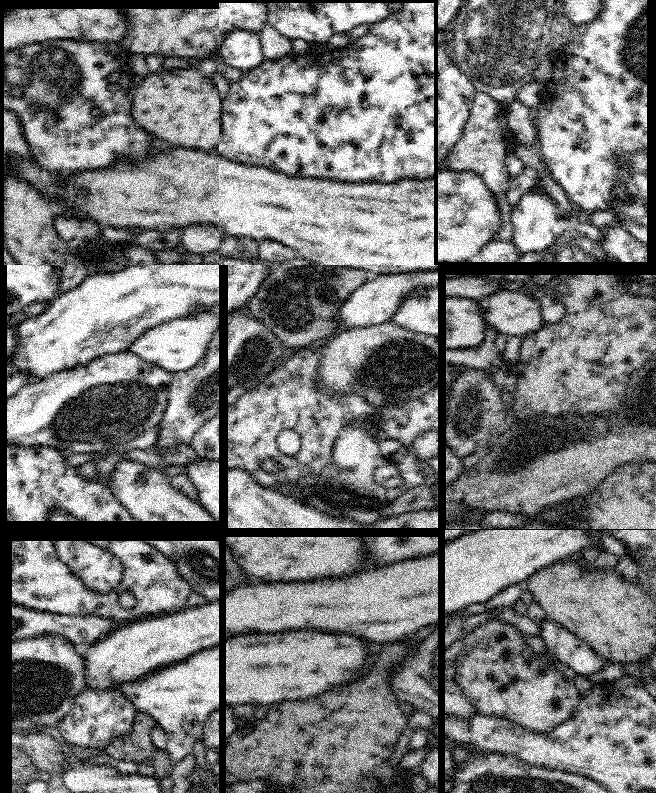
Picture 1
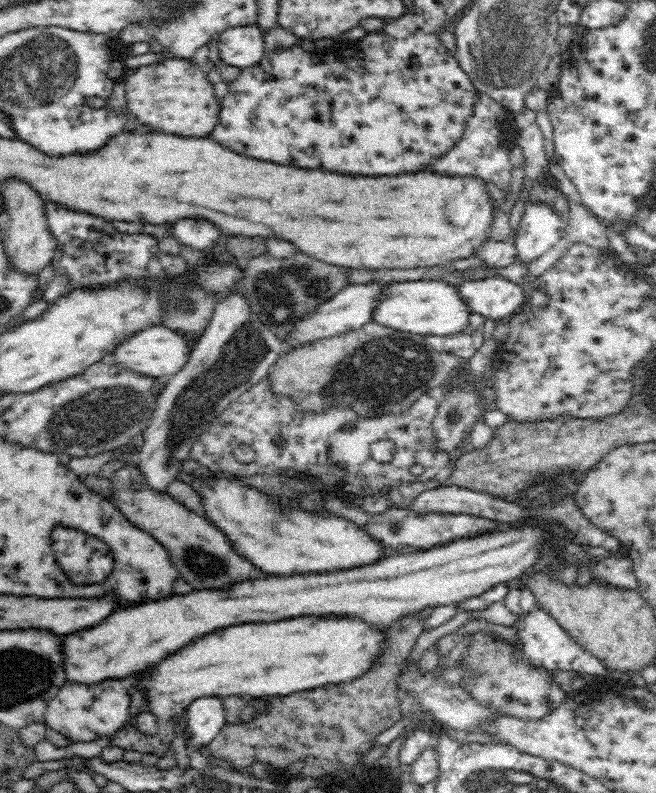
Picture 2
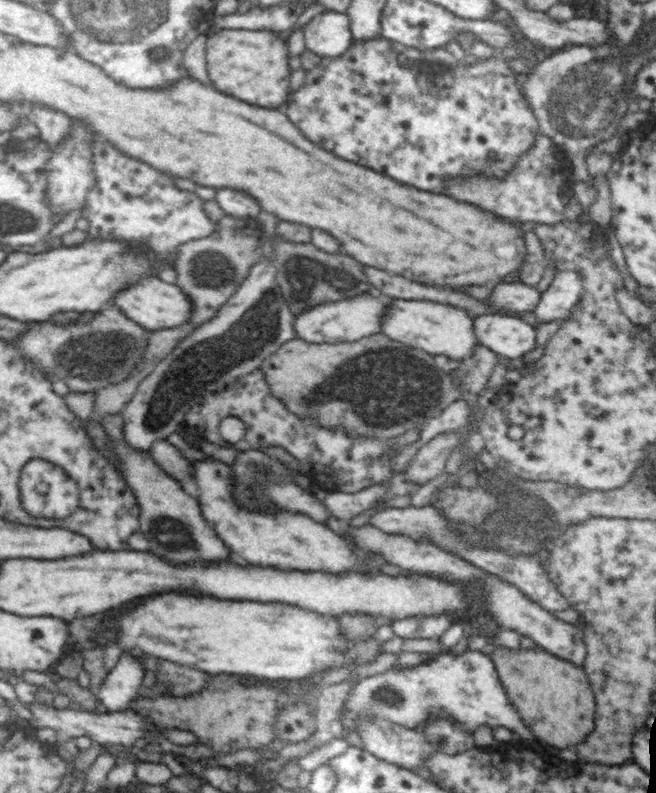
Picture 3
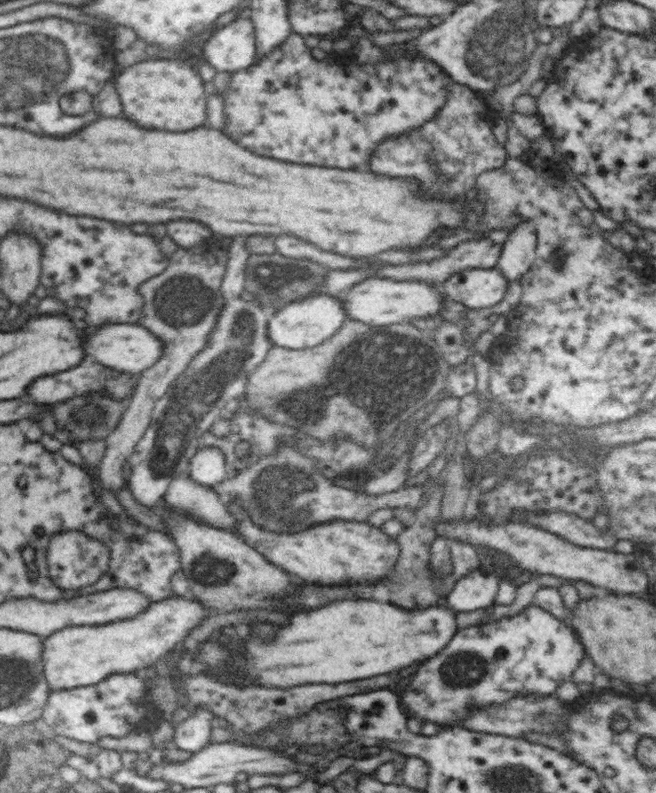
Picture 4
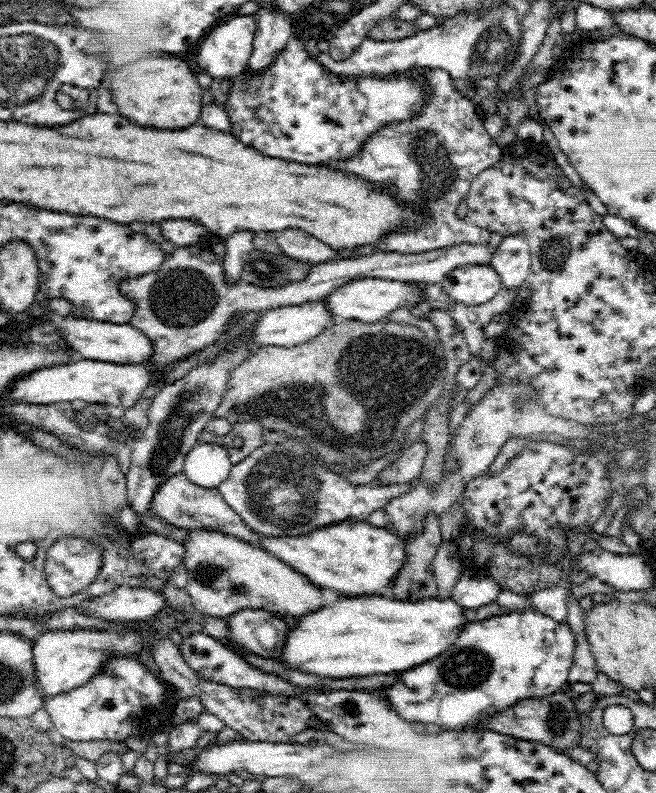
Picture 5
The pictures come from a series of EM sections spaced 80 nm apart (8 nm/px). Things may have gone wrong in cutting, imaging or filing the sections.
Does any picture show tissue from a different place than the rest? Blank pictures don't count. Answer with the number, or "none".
none

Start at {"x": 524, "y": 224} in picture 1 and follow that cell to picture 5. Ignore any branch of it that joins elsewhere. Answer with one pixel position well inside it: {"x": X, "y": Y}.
{"x": 511, "y": 261}

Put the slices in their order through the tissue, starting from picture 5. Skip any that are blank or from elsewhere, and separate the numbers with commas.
5, 4, 3, 2, 1

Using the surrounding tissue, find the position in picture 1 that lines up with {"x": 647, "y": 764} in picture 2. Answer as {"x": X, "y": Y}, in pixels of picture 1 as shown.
{"x": 654, "y": 765}

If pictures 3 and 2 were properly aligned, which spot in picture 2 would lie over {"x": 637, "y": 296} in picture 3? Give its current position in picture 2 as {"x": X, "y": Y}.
{"x": 602, "y": 221}

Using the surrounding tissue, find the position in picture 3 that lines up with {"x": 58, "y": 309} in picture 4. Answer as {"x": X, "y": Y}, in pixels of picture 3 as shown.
{"x": 89, "y": 244}

